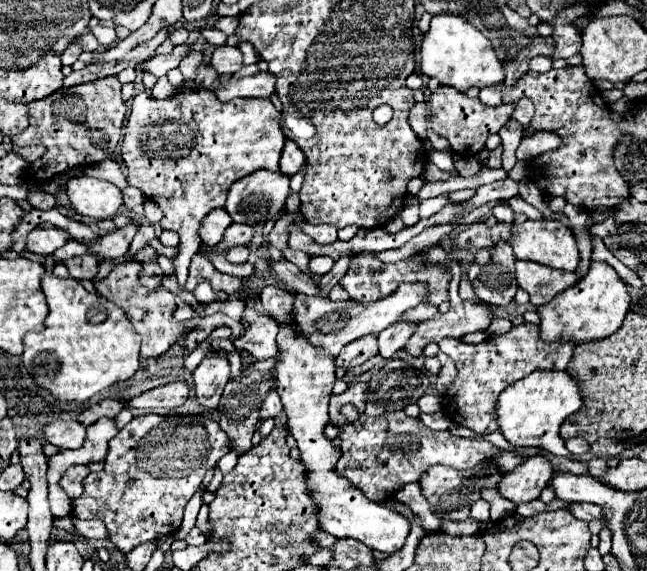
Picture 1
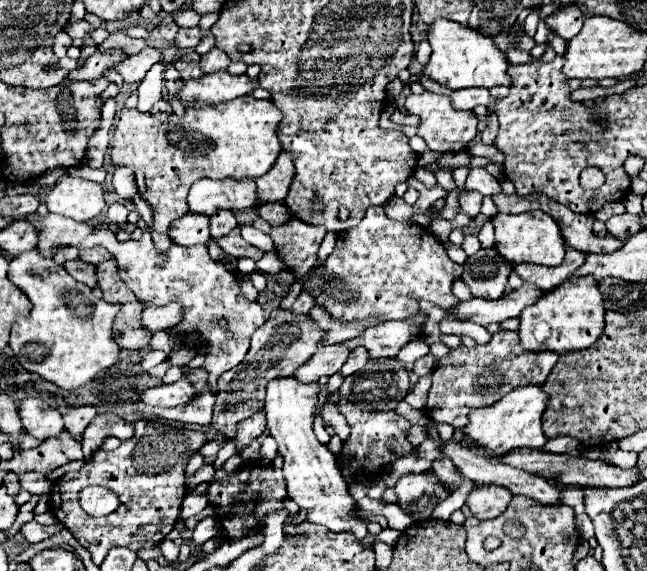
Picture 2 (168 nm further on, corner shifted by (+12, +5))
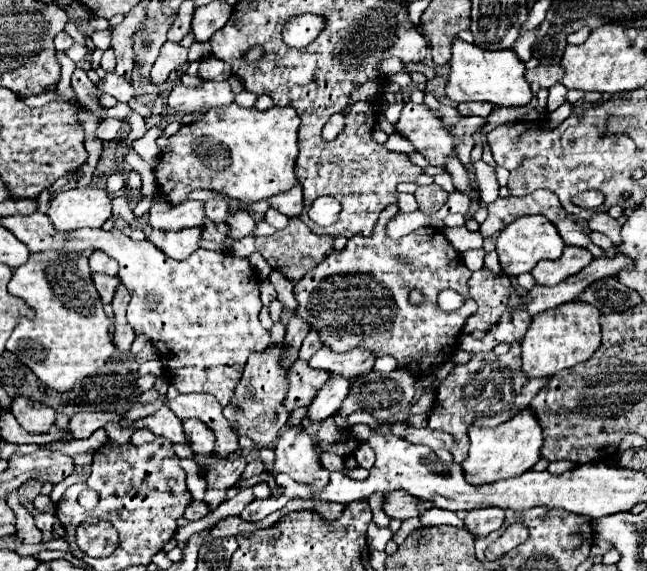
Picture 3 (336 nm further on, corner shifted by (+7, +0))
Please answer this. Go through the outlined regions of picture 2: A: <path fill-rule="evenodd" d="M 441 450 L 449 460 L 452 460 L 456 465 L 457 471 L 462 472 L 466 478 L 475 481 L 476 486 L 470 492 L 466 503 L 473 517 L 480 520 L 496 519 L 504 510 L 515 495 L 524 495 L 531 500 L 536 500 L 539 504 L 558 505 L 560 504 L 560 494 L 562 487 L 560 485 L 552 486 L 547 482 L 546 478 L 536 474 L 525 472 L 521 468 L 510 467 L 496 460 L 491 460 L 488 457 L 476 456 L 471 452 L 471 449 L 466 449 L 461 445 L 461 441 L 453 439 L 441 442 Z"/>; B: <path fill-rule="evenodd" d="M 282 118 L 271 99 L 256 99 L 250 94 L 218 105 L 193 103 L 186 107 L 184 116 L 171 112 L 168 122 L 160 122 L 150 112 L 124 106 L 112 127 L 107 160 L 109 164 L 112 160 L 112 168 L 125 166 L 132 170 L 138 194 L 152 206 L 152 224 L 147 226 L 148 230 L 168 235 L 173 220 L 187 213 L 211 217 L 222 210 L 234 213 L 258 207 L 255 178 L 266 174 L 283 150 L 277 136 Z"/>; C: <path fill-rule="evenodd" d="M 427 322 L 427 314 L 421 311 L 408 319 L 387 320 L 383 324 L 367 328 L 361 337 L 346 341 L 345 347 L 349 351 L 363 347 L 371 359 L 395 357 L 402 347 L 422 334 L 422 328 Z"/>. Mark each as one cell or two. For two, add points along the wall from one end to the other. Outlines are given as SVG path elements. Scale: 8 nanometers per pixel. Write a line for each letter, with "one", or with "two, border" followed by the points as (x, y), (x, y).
A: two, border (476, 485), (497, 483), (506, 486), (515, 494)
B: two, border (254, 179), (251, 177), (239, 179), (198, 179), (189, 188), (186, 196), (189, 212)
C: one

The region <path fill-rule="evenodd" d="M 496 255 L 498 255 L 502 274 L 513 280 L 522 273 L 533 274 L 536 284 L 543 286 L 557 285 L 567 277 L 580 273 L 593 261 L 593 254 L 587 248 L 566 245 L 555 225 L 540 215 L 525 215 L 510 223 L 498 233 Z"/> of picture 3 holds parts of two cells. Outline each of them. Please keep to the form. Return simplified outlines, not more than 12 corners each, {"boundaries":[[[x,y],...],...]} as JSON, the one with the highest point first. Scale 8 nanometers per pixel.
{"boundaries":[[[525,215],[498,233],[502,274],[513,280],[566,243],[555,225]],[[566,245],[557,260],[537,262],[536,284],[557,285],[593,261],[587,248]]]}

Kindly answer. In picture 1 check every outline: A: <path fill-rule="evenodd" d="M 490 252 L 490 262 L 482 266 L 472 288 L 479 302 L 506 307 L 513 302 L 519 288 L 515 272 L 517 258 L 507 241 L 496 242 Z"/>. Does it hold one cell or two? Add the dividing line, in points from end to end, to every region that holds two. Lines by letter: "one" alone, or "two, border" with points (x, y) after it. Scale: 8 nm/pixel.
A: one

